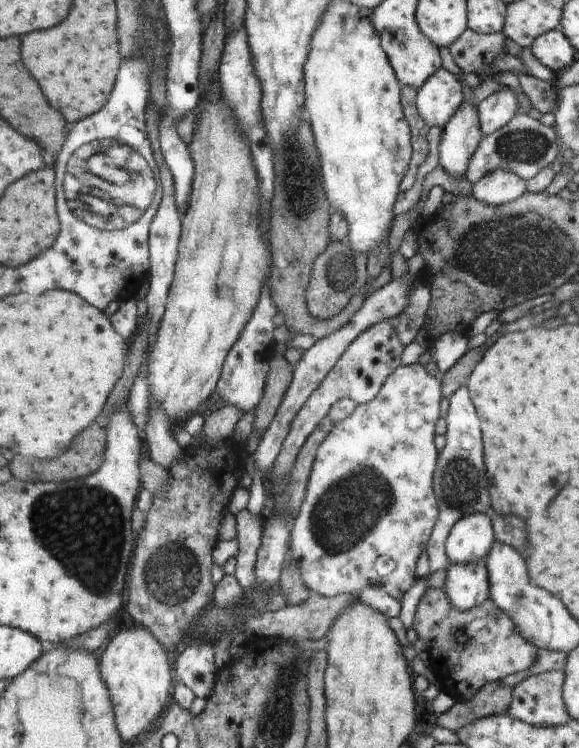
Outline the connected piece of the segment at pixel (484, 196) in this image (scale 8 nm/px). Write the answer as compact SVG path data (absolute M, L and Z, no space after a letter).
M502 168L488 172L482 180L472 184L474 198L490 206L500 206L515 201L516 198L523 196L524 192L526 192L524 179Z

